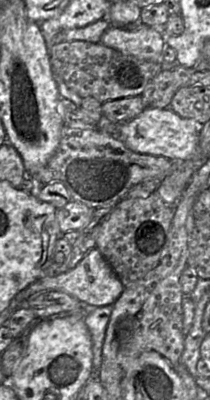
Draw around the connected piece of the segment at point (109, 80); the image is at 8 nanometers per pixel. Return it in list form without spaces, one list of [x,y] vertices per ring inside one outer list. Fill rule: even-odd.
[[[87,41],[60,42],[50,50],[50,59],[53,73],[61,76],[65,84],[76,92],[81,98],[93,97],[104,103],[108,100],[132,97],[140,95],[147,85],[159,73],[161,73],[161,62],[150,62],[140,60],[134,56],[124,54],[118,50],[104,46],[101,43]]]

